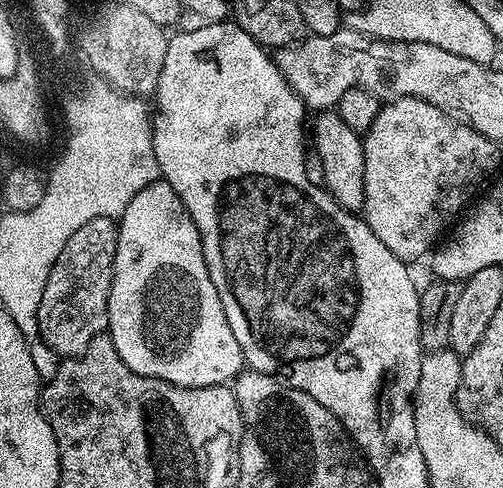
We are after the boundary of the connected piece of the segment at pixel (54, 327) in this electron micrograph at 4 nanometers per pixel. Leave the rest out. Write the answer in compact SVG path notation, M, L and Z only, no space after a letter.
M111 223L104 225L107 226L103 233L98 233L95 227L80 232L73 247L61 251L55 264L58 271L52 271L45 283L43 306L39 309L39 335L60 359L78 357L89 342L100 336L107 327L107 304L111 273L115 270L117 229Z

